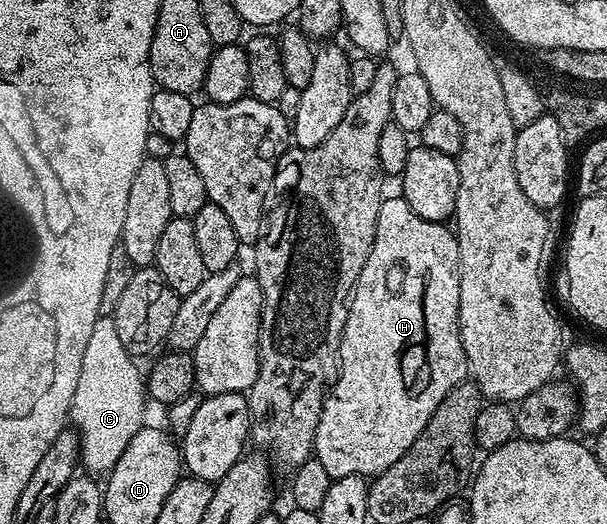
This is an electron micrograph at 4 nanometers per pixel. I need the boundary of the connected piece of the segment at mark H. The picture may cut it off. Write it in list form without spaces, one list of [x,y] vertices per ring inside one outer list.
[[[403,197],[385,199],[377,212],[373,248],[369,248],[369,256],[349,299],[337,373],[323,400],[323,411],[315,429],[313,457],[321,460],[333,480],[354,474],[383,474],[409,452],[413,440],[421,436],[441,400],[468,374],[467,357],[459,335],[459,240],[444,223],[421,220]]]

